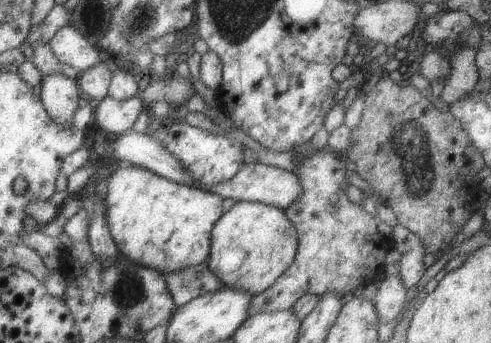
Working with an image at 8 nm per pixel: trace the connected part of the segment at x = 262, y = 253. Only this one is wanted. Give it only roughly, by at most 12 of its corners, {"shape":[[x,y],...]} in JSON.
{"shape":[[239,201],[215,223],[207,266],[249,294],[295,262],[285,211]]}

